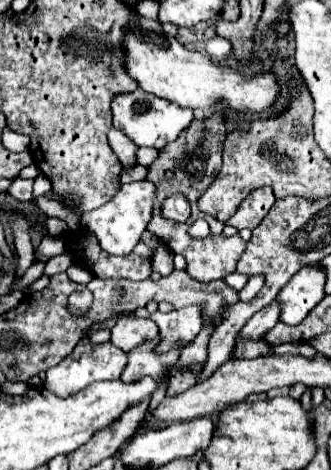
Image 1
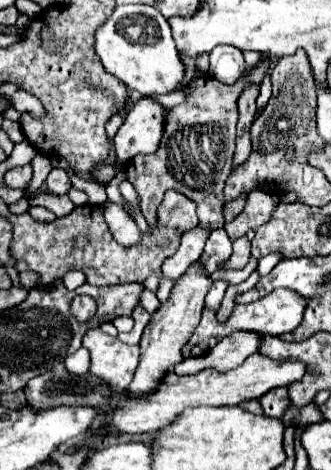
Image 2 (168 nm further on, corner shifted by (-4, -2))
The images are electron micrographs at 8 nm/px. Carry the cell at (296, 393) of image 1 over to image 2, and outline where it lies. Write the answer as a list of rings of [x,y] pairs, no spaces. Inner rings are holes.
[[[276,388],[276,390],[270,390],[268,394],[264,394],[260,398],[262,406],[264,406],[264,414],[266,416],[276,416],[280,418],[288,406],[290,406],[290,398],[288,398],[288,388]]]

